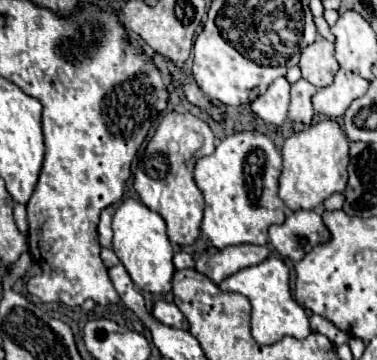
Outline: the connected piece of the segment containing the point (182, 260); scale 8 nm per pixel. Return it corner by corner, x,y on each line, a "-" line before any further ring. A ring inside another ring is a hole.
180,251
180,253
176,253
176,257
174,257
174,265
176,265
176,269
190,269
190,267
196,265
196,261
194,261
194,257
192,257
190,253

